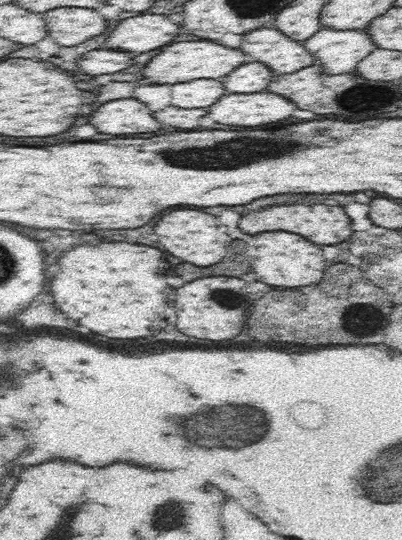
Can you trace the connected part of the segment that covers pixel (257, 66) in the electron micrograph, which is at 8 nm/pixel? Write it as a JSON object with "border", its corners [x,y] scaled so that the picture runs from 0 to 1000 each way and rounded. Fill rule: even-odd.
{"border":[[[614,113],[552,144],[562,172],[642,172],[667,161],[679,143],[677,130],[642,113]]]}

